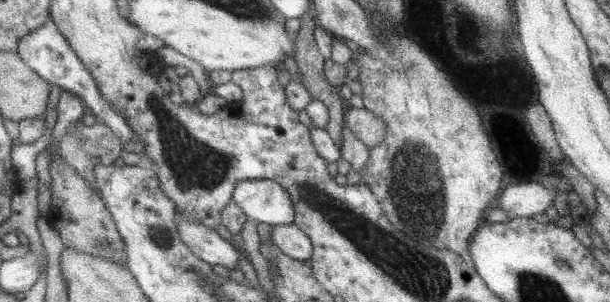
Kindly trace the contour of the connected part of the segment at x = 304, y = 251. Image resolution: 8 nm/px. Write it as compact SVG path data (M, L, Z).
M294 223L273 226L271 241L280 248L282 253L298 261L307 260L313 254L310 238Z

